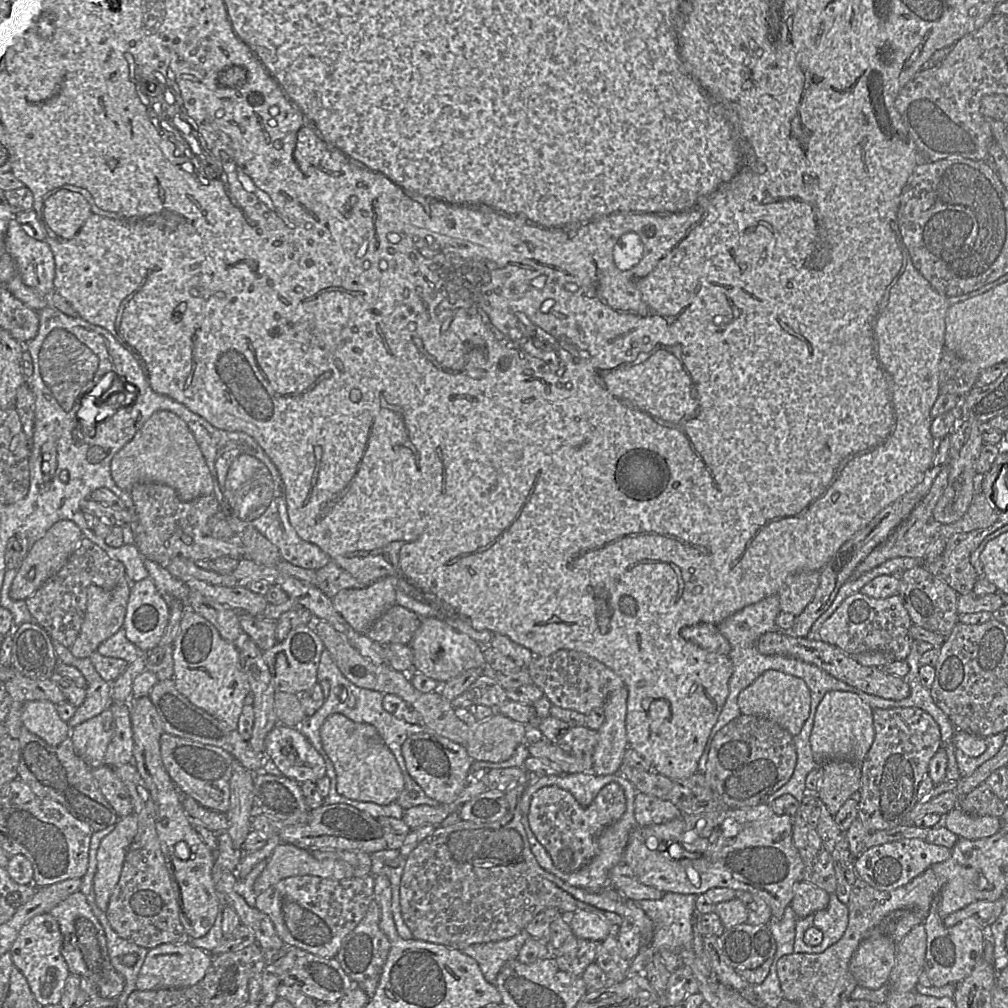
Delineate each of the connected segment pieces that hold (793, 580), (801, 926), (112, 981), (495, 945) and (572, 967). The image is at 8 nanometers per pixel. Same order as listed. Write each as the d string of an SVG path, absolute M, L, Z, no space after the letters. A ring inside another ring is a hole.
M820 571L799 572L791 576L778 593L781 611L800 615L813 600L820 584Z
M834 893L830 894L826 909L817 911L805 918L796 919L794 953L822 953L841 939L847 925L847 904L843 904ZM810 927L818 928L823 934L823 939L817 946L809 946L803 940L805 931Z
M81 891L74 892L49 913L59 924L62 935L61 953L69 972L89 979L95 985L100 997L105 999L118 997L124 989L125 979L111 964L104 929L93 914L85 895Z
M523 930L511 938L474 944L464 948L461 952L478 963L484 979L488 983L495 984L501 968L508 961L517 959L518 953L528 937L528 934Z
M571 935L562 946L550 951L560 970L570 975L580 976L591 963L595 963L600 942L586 940Z

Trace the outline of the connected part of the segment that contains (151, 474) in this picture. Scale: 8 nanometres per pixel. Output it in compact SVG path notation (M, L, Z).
M167 410L152 414L133 439L114 455L111 461L111 477L119 488L128 492L139 483L165 484L173 488L183 502L213 494L214 490L213 476L193 433L181 418Z

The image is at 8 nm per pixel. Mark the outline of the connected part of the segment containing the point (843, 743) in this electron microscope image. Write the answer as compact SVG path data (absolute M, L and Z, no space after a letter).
M834 690L825 694L816 710L810 735L811 750L818 766L839 760L861 765L874 738L873 709L865 701L848 691Z

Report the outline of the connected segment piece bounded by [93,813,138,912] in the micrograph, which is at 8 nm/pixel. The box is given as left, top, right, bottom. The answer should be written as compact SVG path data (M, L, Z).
M134 813L119 818L114 830L104 837L99 845L93 886L96 904L104 912L119 881L126 853L137 829L138 821Z

